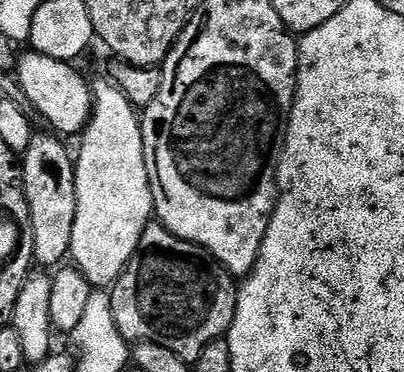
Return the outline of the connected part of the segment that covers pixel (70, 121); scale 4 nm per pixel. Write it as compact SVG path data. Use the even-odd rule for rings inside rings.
M27 51L27 54L24 57L22 54L17 61L17 80L23 88L26 104L36 114L39 112L52 125L48 126L59 135L82 134L92 117L92 86L71 65L74 64L34 51Z

